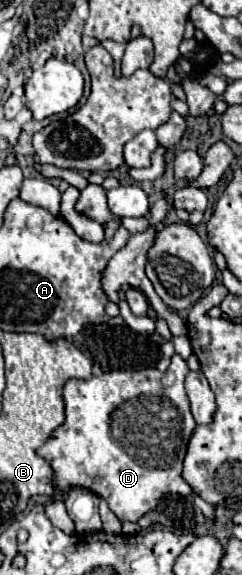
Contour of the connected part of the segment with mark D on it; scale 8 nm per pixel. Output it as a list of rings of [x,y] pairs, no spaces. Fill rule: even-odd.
[[[175,354],[167,372],[159,372],[157,368],[111,370],[89,380],[69,380],[63,388],[65,422],[53,432],[51,440],[39,448],[39,454],[51,462],[59,488],[69,490],[71,486],[81,486],[93,490],[109,502],[109,508],[121,522],[137,522],[143,514],[153,512],[165,494],[189,496],[191,488],[181,478],[181,468],[197,424],[191,416],[183,386],[187,372],[187,362]]]

